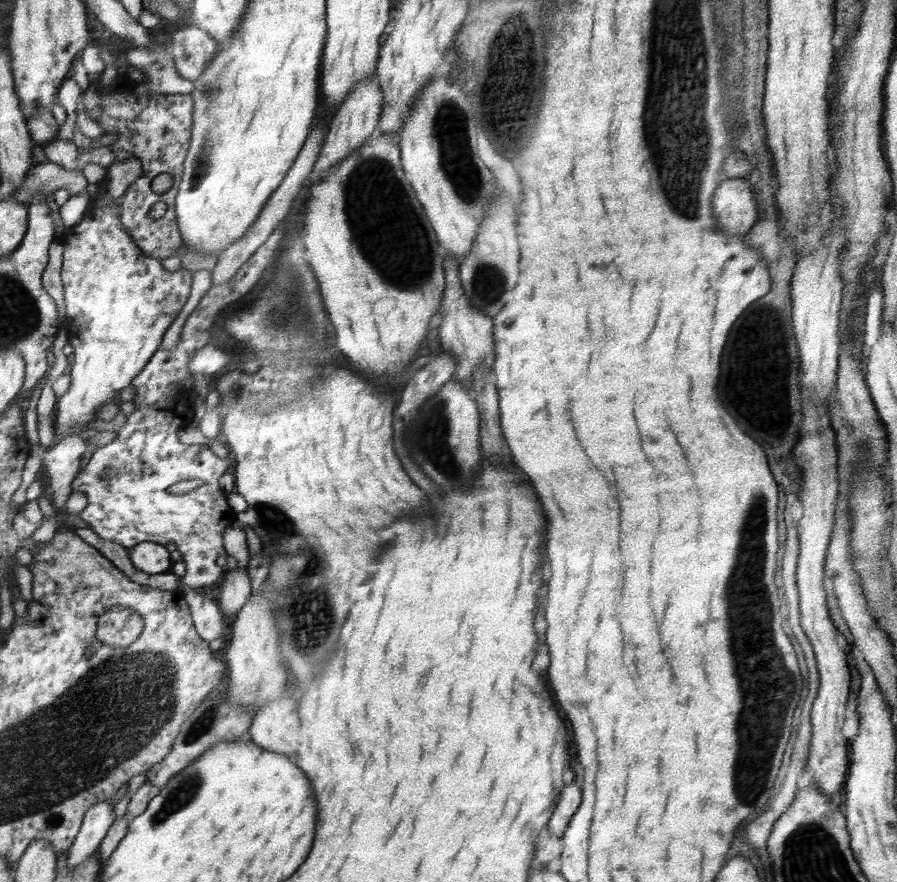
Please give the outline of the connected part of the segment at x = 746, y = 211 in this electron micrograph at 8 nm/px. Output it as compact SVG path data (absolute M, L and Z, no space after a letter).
M742 177L723 180L711 203L718 227L730 235L745 235L760 216L752 183Z

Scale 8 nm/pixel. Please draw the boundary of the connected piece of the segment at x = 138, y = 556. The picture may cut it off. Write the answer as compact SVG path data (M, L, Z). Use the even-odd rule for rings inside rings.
M153 542L140 543L130 548L133 564L142 572L158 574L172 569L171 548Z

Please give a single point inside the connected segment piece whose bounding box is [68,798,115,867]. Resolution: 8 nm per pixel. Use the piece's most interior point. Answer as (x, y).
(99, 818)

